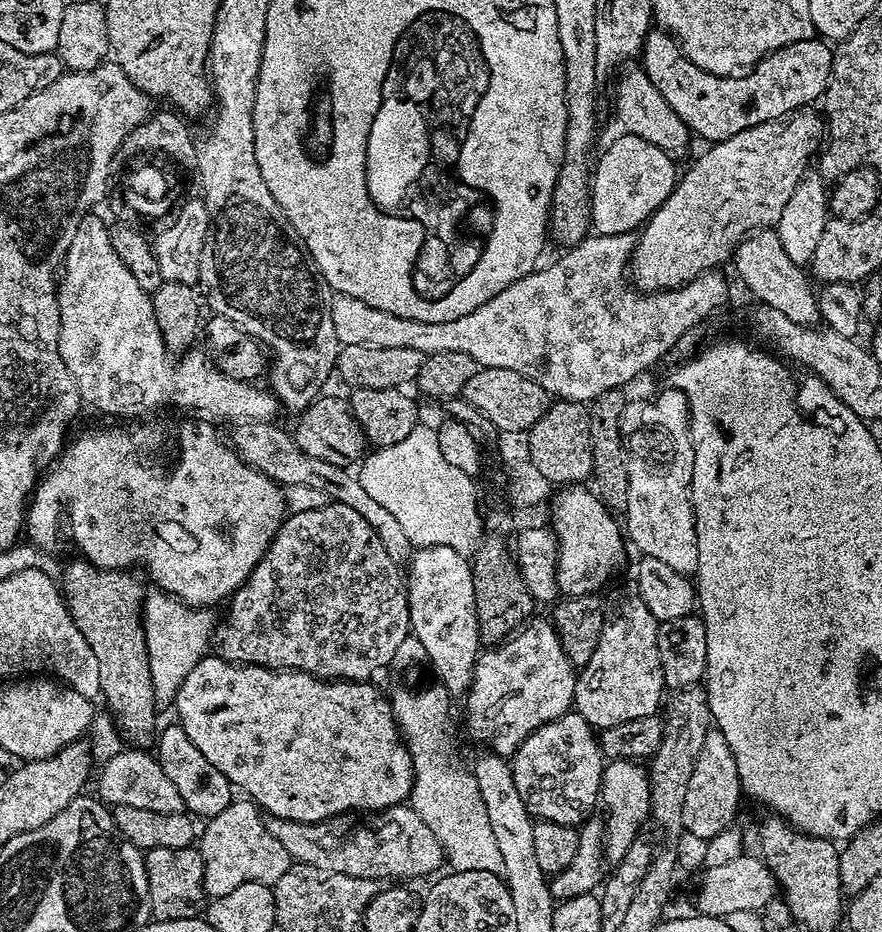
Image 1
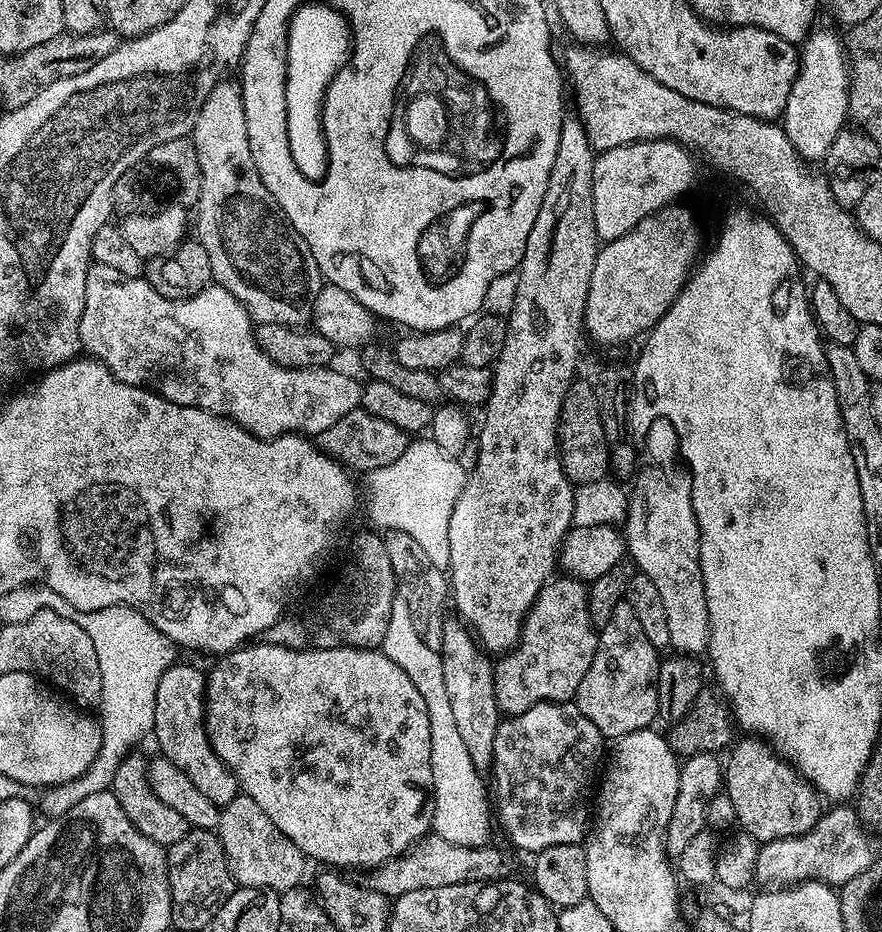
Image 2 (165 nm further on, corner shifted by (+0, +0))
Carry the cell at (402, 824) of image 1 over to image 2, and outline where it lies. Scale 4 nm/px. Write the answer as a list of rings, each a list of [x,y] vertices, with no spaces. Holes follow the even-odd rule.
[[[429,834],[397,860],[387,860],[378,868],[367,873],[367,887],[373,888],[378,894],[395,898],[402,894],[410,894],[410,890],[426,890],[434,886],[454,886],[479,880],[503,880],[509,875],[508,860],[488,844],[477,848],[458,846],[454,842],[446,842],[446,838]]]

